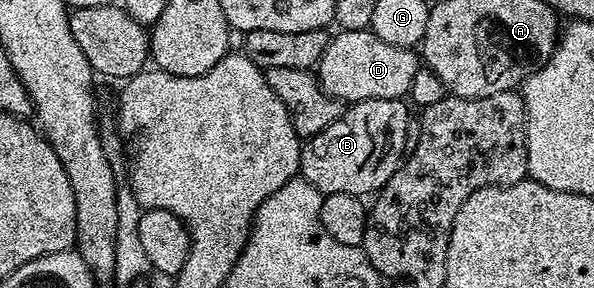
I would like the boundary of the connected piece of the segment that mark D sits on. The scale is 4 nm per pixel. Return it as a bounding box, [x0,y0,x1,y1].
[318,29,421,105]

